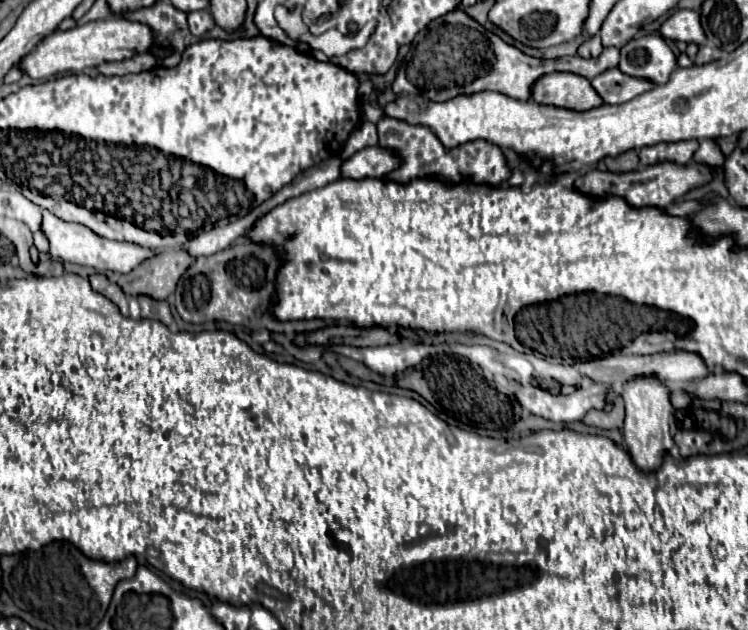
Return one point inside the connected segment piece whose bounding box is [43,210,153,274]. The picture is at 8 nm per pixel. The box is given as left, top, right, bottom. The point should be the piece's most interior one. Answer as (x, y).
(69, 242)

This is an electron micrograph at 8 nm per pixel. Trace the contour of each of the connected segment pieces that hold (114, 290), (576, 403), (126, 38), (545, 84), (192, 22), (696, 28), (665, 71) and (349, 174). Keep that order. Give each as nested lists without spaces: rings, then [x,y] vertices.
[[[93,274],[93,276],[89,276],[89,282],[91,282],[91,286],[93,286],[95,292],[99,292],[99,294],[107,296],[111,302],[115,302],[119,306],[119,310],[121,310],[123,316],[129,316],[129,310],[127,310],[127,302],[129,300],[123,294],[123,290],[119,288],[119,284],[111,282],[105,274]]]
[[[587,382],[569,395],[553,395],[531,384],[515,384],[513,396],[531,414],[561,424],[581,420],[589,410],[605,406],[605,390],[593,382]]]
[[[111,16],[105,20],[89,22],[85,26],[75,26],[65,32],[55,30],[31,54],[21,58],[19,64],[31,78],[49,78],[67,72],[85,72],[103,62],[119,62],[133,58],[135,54],[143,54],[153,46],[153,40],[155,32],[147,28],[147,24],[133,22],[123,16]]]
[[[551,72],[541,76],[531,90],[531,100],[537,104],[569,108],[569,110],[591,110],[603,104],[589,80],[571,72]]]
[[[197,10],[189,14],[189,30],[193,36],[203,36],[215,26],[215,20],[209,10]]]
[[[679,10],[675,12],[669,20],[663,22],[661,26],[661,34],[673,42],[681,40],[681,42],[693,42],[697,46],[703,44],[705,36],[703,36],[703,28],[699,24],[699,12],[695,10]]]
[[[657,34],[635,38],[621,48],[619,70],[627,76],[651,80],[653,84],[665,84],[675,66],[677,60],[671,48]]]
[[[373,146],[373,148],[363,148],[351,158],[343,160],[341,178],[351,178],[351,180],[365,180],[365,178],[381,178],[395,170],[399,166],[399,160],[391,154],[391,150]]]

